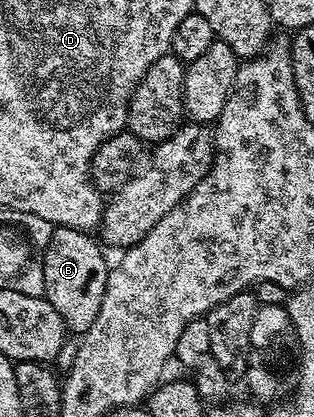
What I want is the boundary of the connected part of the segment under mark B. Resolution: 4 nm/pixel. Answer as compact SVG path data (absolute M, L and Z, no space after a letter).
M55 228L43 255L45 299L52 303L52 307L56 307L67 330L75 335L86 333L88 327L96 323L96 315L100 315L100 303L104 303L104 291L111 270L102 254L103 246L90 237L93 236L85 229Z

